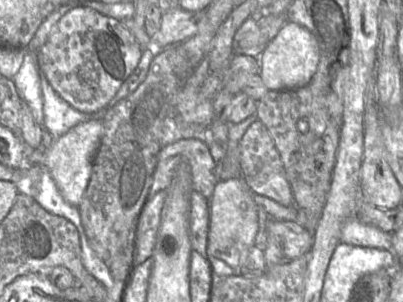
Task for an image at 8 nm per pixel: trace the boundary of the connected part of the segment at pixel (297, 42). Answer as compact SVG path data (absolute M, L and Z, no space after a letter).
M286 21L260 56L259 75L269 90L290 90L307 85L319 62L315 37L302 26Z

